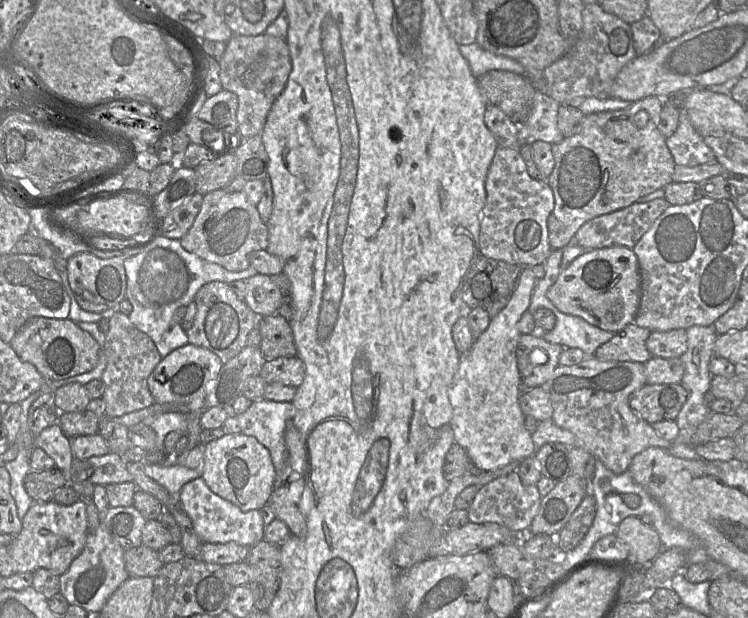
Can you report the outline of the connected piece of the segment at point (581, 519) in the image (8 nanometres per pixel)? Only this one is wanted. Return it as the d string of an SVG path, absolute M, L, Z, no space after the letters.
M586 496L557 534L557 547L560 552L566 553L573 550L583 540L595 515L596 500L593 496Z

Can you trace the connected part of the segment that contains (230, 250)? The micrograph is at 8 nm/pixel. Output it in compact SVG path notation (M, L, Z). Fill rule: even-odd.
M218 189L203 196L201 209L191 228L180 239L180 244L186 251L208 262L239 272L250 266L252 252L267 248L268 228L244 191L231 193Z

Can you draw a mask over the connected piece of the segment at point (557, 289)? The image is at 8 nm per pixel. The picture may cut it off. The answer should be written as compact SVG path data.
M627 247L586 251L562 269L547 291L547 298L562 313L580 317L601 330L617 333L634 323L641 300L641 276L637 256Z

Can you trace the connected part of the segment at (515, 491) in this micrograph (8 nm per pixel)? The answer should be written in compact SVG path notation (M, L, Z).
M516 471L499 477L481 487L468 508L469 522L497 523L513 532L527 531L540 506L541 496L536 485L524 485Z

